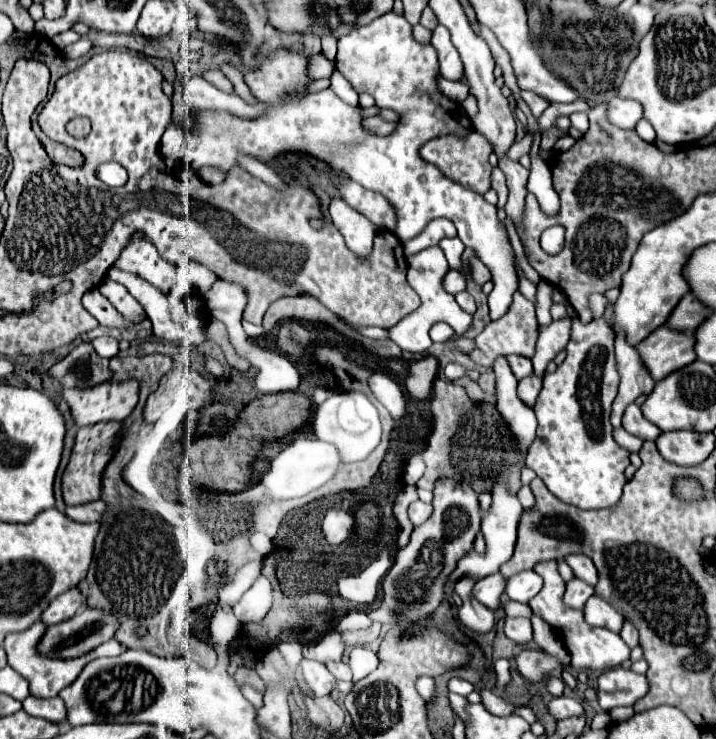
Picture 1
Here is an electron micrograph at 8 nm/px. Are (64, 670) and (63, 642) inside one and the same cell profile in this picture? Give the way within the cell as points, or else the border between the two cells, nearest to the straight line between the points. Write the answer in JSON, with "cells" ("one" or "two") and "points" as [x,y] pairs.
{"cells":"two","points":[[47,626],[46,634],[41,638],[38,645],[38,651],[43,656],[68,660],[90,653]]}

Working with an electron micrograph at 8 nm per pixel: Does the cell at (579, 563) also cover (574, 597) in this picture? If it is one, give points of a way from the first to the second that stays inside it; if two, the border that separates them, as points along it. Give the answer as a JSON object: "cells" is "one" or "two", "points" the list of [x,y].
{"cells":"two","points":[[575,576],[578,579],[582,579],[582,581],[585,581],[586,583],[589,583],[590,585],[596,587]]}

